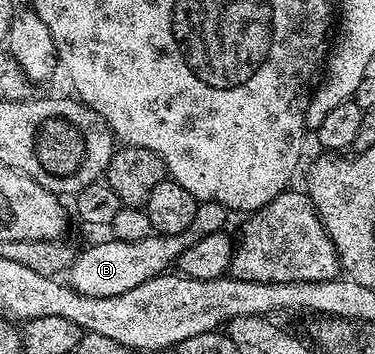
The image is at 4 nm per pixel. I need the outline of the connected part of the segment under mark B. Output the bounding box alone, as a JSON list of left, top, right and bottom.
[65,201,229,299]

